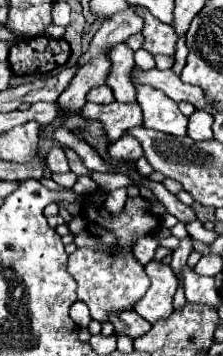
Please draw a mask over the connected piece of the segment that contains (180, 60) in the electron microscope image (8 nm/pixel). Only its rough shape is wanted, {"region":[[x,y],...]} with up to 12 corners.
{"region":[[185,35],[176,43],[175,63],[171,68],[177,75],[186,63],[188,48]]}

